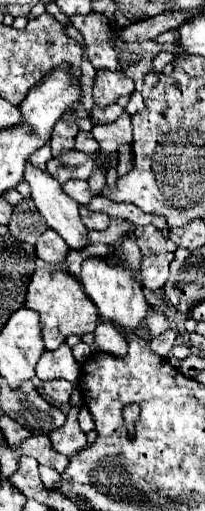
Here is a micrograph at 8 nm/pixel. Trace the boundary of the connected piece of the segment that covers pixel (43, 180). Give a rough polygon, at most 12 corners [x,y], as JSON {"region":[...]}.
{"region":[[27,165],[31,199],[71,249],[89,247],[79,203],[47,171]]}

